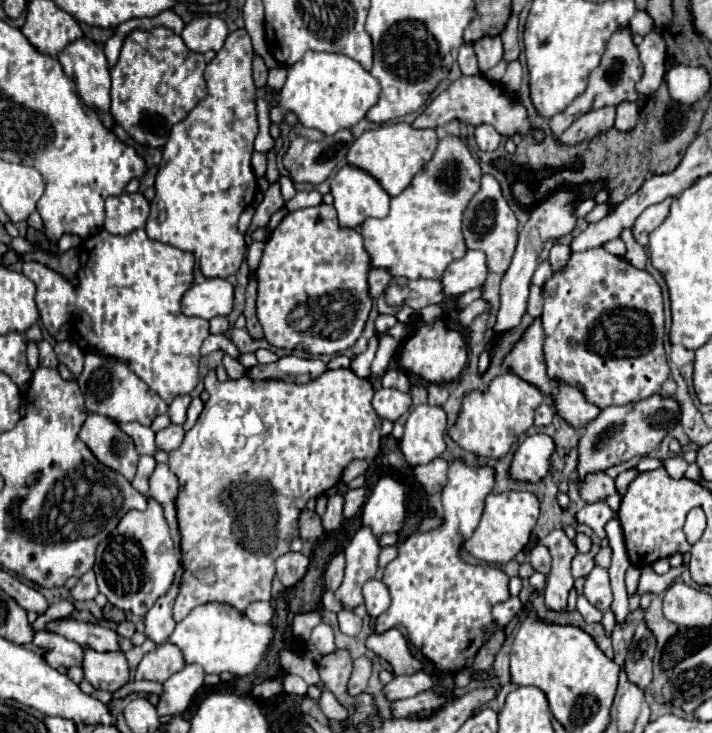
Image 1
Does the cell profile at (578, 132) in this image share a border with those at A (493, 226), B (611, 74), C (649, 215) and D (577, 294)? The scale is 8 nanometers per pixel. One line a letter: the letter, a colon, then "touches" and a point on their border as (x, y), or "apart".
A: apart
B: touches (585, 113)
C: apart
D: apart

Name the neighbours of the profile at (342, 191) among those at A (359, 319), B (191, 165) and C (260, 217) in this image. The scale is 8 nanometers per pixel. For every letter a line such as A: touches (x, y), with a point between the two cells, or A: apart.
A: touches (338, 220)
B: apart
C: apart

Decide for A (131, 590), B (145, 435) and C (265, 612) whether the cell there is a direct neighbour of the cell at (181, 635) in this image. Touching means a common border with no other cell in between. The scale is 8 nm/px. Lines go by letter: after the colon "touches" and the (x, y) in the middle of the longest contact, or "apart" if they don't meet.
A: apart
B: apart
C: touches (254, 620)

